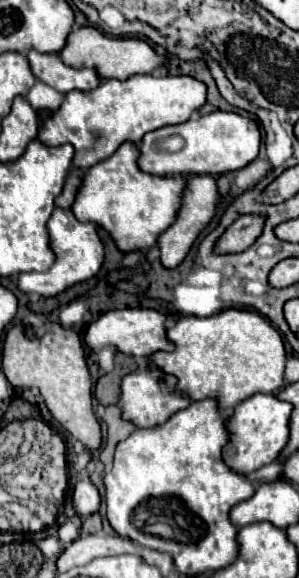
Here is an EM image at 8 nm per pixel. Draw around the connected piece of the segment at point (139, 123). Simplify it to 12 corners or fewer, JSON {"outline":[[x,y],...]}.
{"outline":[[135,74],[65,94],[41,124],[91,168],[123,142],[189,120],[191,76]]}

